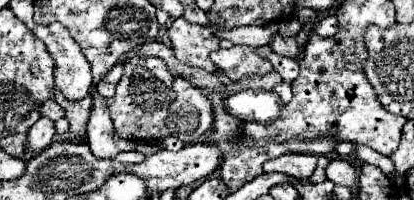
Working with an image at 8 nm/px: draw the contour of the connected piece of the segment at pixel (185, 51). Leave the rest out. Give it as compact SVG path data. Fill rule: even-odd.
M176 19L168 29L170 41L176 49L178 61L186 61L186 65L202 67L208 73L224 75L208 57L212 49L218 49L218 37L210 33L210 29L202 25L192 25L186 19Z

